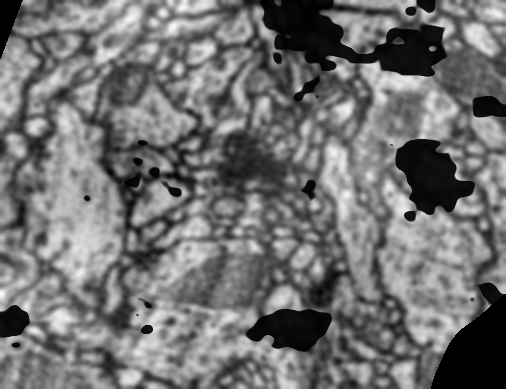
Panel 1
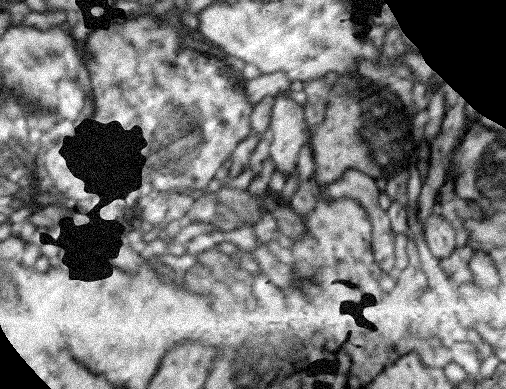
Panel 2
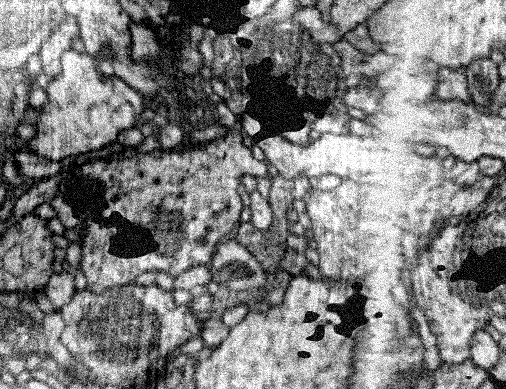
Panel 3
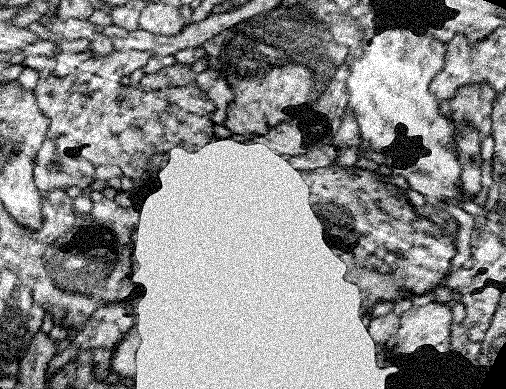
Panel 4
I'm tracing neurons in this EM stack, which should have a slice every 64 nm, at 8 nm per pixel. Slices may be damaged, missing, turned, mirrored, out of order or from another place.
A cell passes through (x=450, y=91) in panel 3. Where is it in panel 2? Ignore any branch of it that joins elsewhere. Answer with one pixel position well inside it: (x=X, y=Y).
(x=457, y=266)

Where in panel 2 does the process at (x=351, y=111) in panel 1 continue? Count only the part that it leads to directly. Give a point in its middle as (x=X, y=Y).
(x=269, y=296)

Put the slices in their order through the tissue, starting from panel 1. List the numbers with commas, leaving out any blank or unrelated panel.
1, 2, 4, 3

